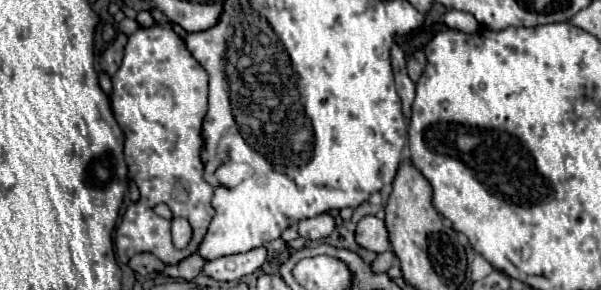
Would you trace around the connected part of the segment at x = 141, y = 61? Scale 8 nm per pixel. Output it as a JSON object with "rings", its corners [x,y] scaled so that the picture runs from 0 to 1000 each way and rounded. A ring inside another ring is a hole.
{"rings":[[[263,83],[250,97],[233,97],[213,131],[213,152],[206,166],[206,200],[193,255],[186,262],[186,317],[183,317],[183,366],[193,400],[193,421],[206,448],[210,469],[210,559],[216,572],[216,607],[226,628],[233,655],[233,697],[216,703],[210,738],[203,745],[203,766],[193,793],[193,876],[200,903],[213,903],[223,876],[250,869],[260,890],[266,890],[276,917],[296,910],[306,890],[329,869],[329,848],[336,821],[343,814],[343,793],[349,779],[349,759],[356,745],[356,724],[349,710],[356,641],[339,621],[339,566],[336,566],[336,421],[343,400],[346,366],[346,255],[336,241],[336,228],[319,200],[313,179],[306,138],[280,90]],[[280,703],[286,724],[286,745],[303,745],[316,759],[323,786],[319,834],[309,862],[293,862],[283,814],[283,759],[266,752],[256,731],[256,710]]]}

